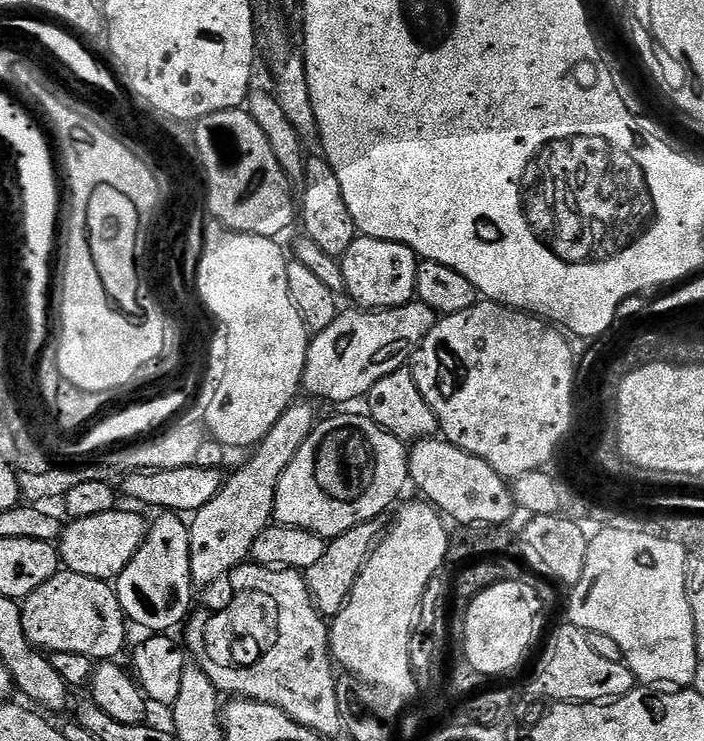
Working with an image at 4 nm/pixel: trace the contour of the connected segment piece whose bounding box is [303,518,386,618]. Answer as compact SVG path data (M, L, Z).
M380 518L367 520L346 530L346 534L331 537L327 541L322 559L314 562L314 566L310 566L303 573L306 586L312 591L312 599L321 616L334 618L344 609L354 590L354 582L358 582L358 574L364 568L368 557L371 556L372 549L376 547L386 531L384 522Z

